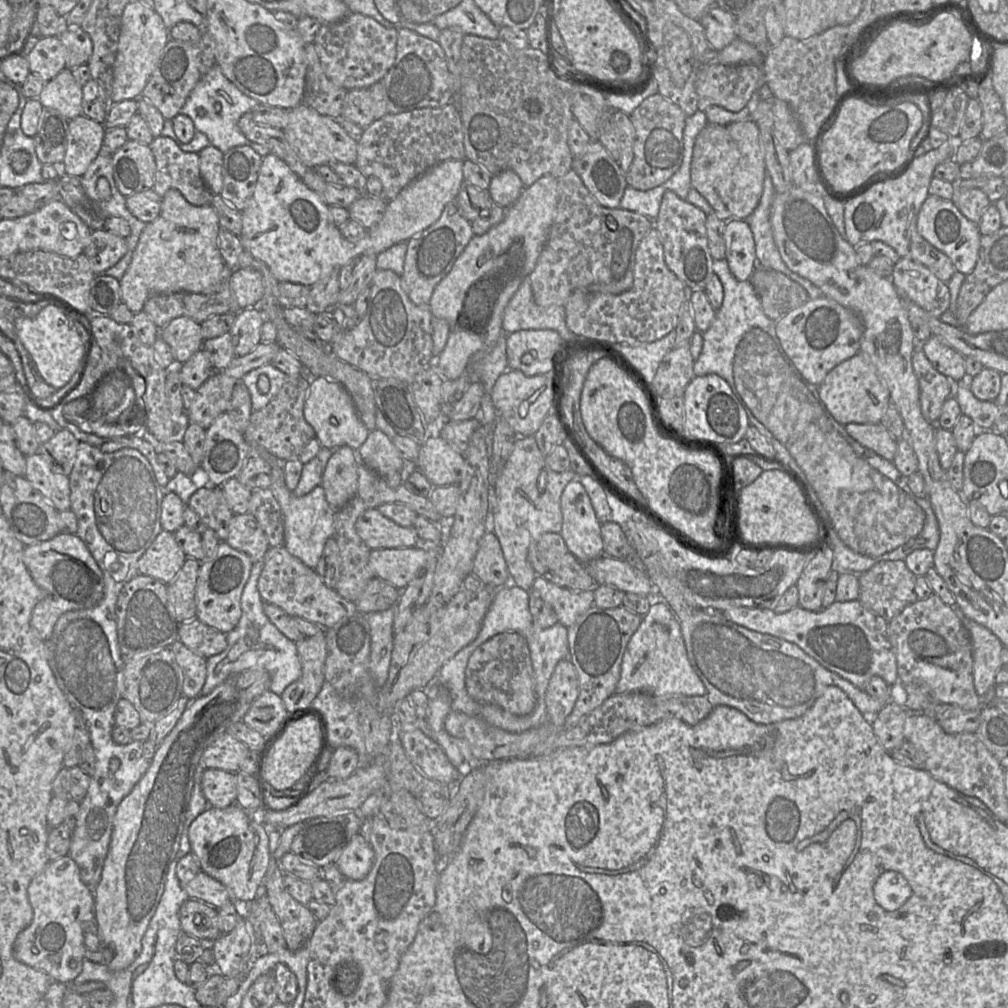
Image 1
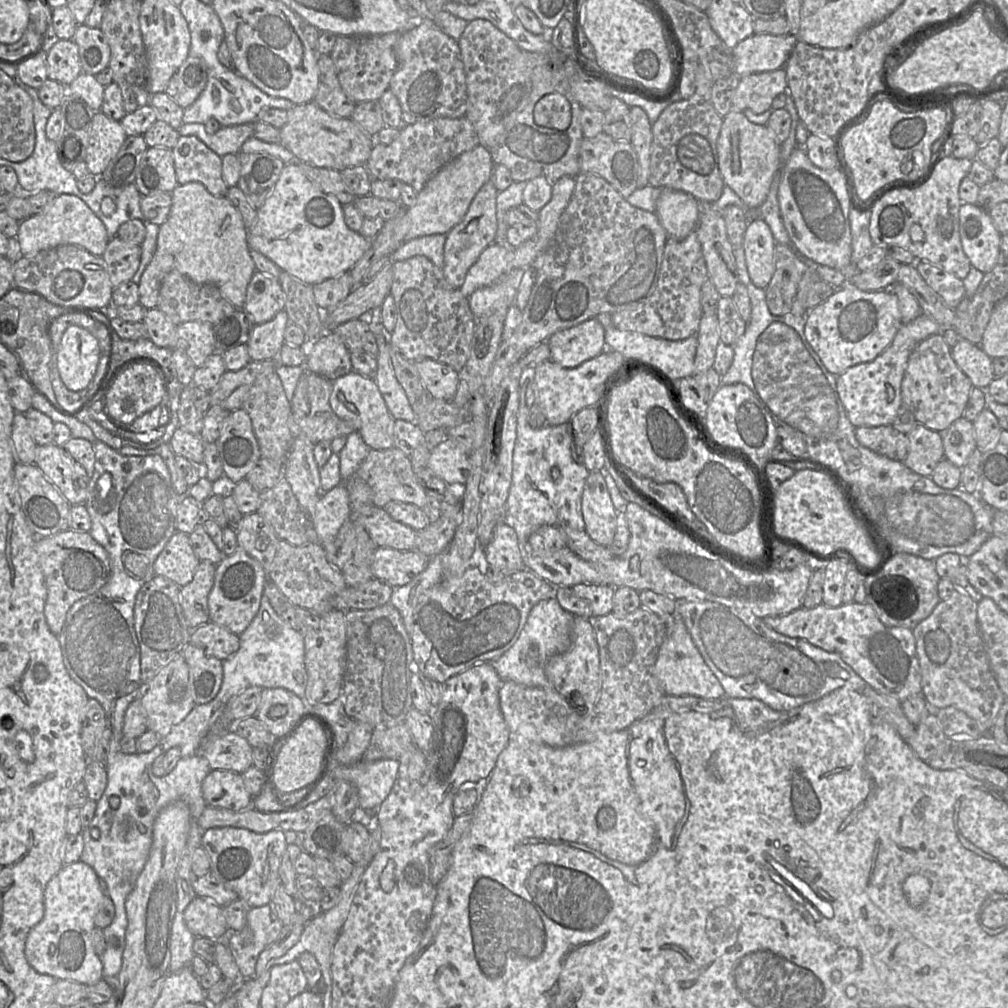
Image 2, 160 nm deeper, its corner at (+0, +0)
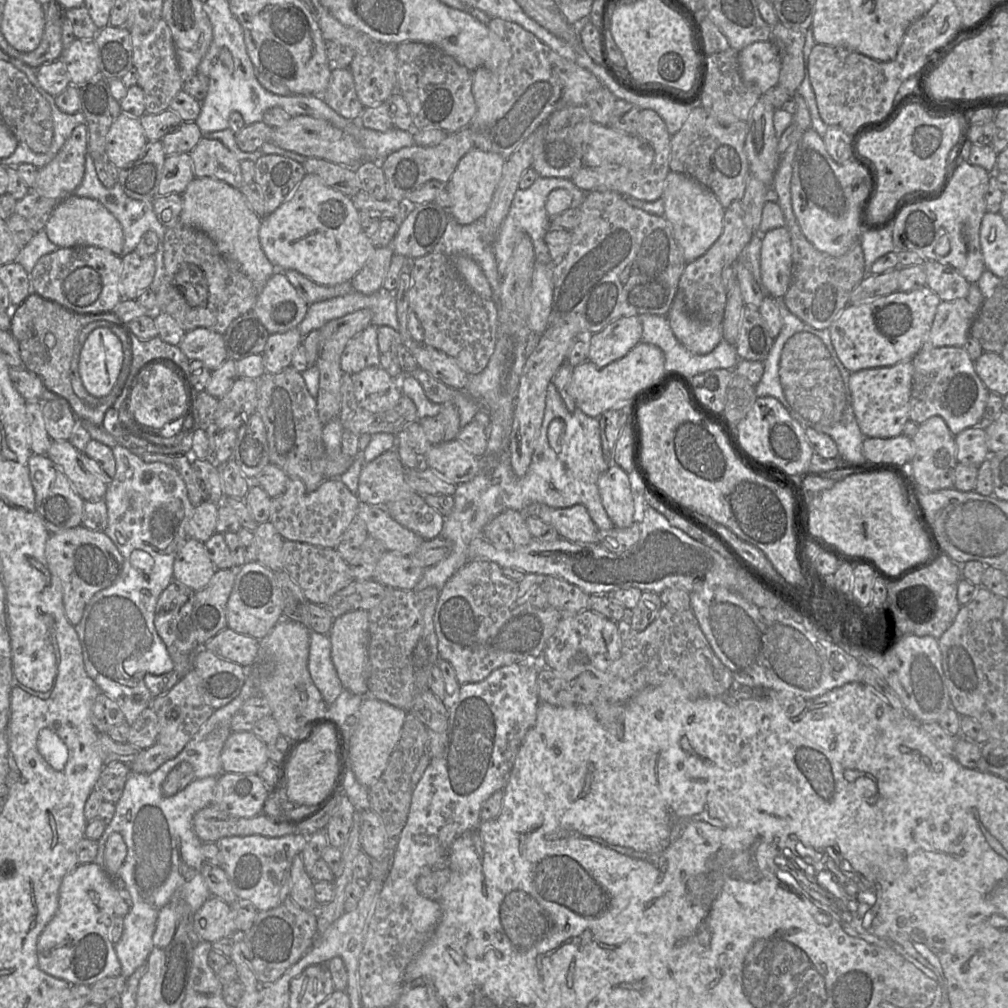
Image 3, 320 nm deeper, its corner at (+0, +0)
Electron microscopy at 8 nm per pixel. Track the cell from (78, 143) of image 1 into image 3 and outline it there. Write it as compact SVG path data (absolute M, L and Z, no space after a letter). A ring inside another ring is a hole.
M122 113L113 122L106 136L106 154L121 169L140 156L147 142L140 120Z

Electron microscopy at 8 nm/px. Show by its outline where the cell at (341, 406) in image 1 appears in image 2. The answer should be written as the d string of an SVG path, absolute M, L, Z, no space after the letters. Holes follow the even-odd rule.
M350 372L333 381L329 403L333 412L350 423L371 450L384 450L394 447L394 424L386 403L373 377Z

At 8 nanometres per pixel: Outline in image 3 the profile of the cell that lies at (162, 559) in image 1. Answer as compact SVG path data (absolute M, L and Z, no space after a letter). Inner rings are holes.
M187 538L174 560L173 581L196 592L209 583L216 570L204 543Z

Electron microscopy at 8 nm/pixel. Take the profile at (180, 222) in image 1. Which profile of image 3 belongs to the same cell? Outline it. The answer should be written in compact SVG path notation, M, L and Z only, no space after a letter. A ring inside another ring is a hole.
M194 178L181 194L183 207L179 222L206 233L226 260L244 273L260 291L278 270L265 255L259 241L262 218L248 205L238 188L209 178Z

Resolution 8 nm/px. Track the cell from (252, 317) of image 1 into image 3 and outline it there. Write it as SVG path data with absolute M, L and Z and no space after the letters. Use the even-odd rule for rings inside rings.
M297 328L270 334L261 354L265 371L278 373L290 367L293 352L301 345L302 338Z

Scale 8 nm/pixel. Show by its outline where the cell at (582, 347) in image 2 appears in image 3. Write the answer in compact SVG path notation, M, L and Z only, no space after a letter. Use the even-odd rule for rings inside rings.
M638 316L621 317L601 331L588 336L587 361L604 367L622 357L641 342L642 324Z

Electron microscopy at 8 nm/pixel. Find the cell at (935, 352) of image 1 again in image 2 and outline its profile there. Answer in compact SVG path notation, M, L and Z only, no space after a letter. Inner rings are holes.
M960 339L951 347L951 356L974 388L986 389L995 378L992 358L979 345Z

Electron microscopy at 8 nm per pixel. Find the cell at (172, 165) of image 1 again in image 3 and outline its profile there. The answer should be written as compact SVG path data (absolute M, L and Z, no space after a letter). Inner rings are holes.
M203 137L189 155L195 178L217 179L238 189L243 185L240 160L219 140Z

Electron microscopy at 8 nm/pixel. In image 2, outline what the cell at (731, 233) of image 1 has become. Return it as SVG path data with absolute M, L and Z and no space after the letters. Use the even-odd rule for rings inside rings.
M762 219L749 221L742 247L752 283L762 289L769 284L774 271L776 242L771 229Z

